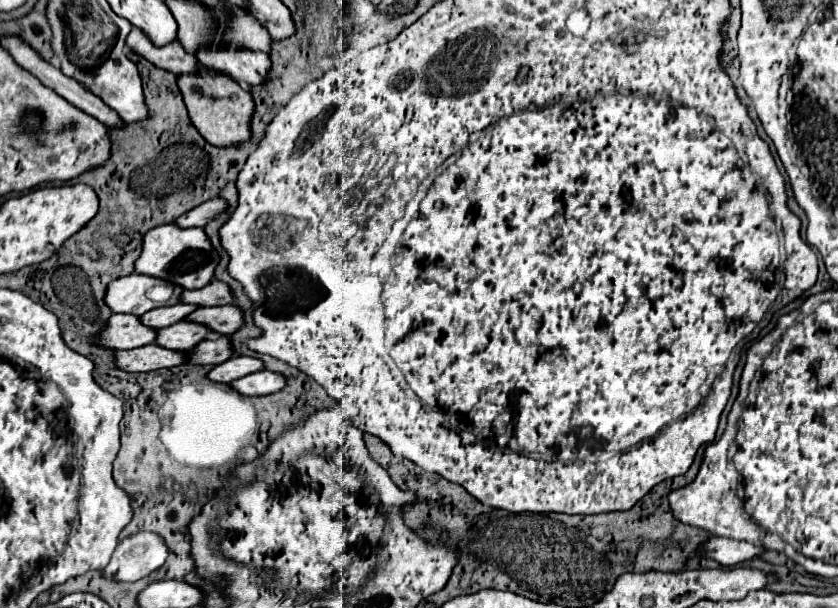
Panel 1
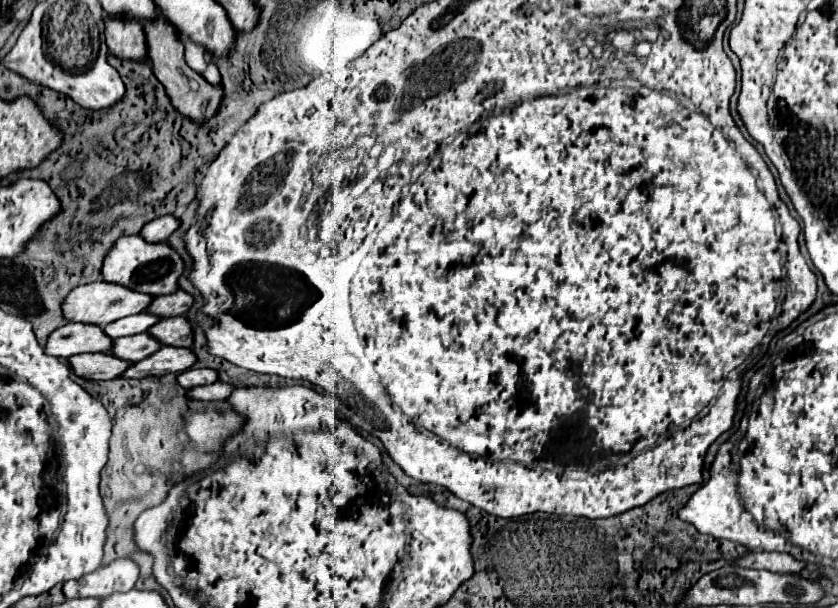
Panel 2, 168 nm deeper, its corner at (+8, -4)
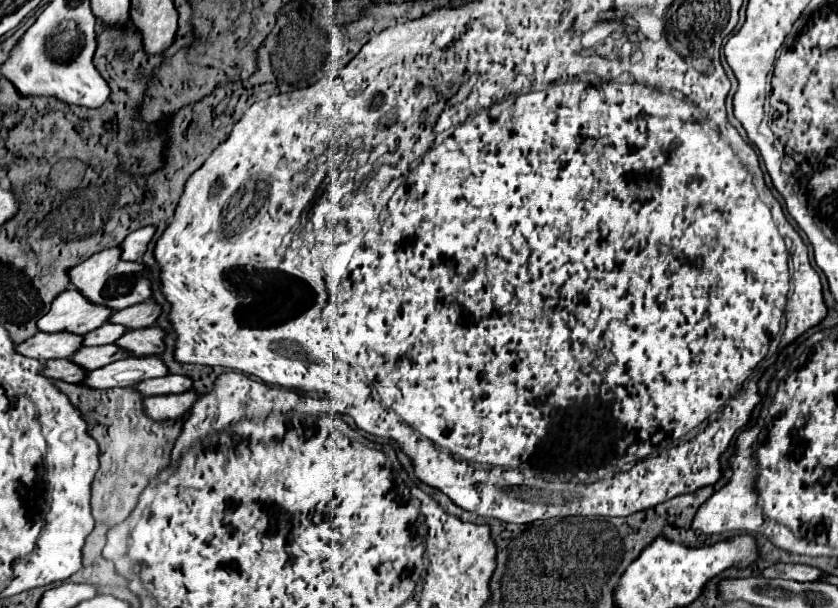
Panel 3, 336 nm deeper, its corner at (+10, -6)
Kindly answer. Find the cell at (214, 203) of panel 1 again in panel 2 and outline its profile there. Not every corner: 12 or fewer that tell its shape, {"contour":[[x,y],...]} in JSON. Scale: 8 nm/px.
{"contour":[[176,216],[148,222],[140,236],[148,242],[166,242],[180,228]]}

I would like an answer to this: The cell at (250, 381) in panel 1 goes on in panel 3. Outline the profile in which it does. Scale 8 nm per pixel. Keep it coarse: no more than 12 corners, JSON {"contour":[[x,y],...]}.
{"contour":[[196,392],[144,398],[144,414],[176,420],[196,400]]}

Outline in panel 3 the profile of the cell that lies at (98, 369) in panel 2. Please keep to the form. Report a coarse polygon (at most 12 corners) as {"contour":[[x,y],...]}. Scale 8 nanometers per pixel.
{"contour":[[68,360],[44,362],[46,378],[80,384],[84,368]]}

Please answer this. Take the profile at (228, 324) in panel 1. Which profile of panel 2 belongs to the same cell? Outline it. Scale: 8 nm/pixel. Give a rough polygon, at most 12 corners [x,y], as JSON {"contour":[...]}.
{"contour":[[184,316],[162,318],[150,334],[168,346],[190,348],[194,326]]}

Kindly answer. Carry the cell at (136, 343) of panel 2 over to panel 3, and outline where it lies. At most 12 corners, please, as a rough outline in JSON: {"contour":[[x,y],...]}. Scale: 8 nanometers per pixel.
{"contour":[[116,344],[82,346],[70,360],[96,370],[128,358]]}

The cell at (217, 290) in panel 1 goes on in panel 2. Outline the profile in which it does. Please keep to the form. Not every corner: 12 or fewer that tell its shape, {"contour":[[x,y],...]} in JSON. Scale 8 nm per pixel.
{"contour":[[178,290],[156,296],[148,312],[182,316],[194,304],[194,296]]}

